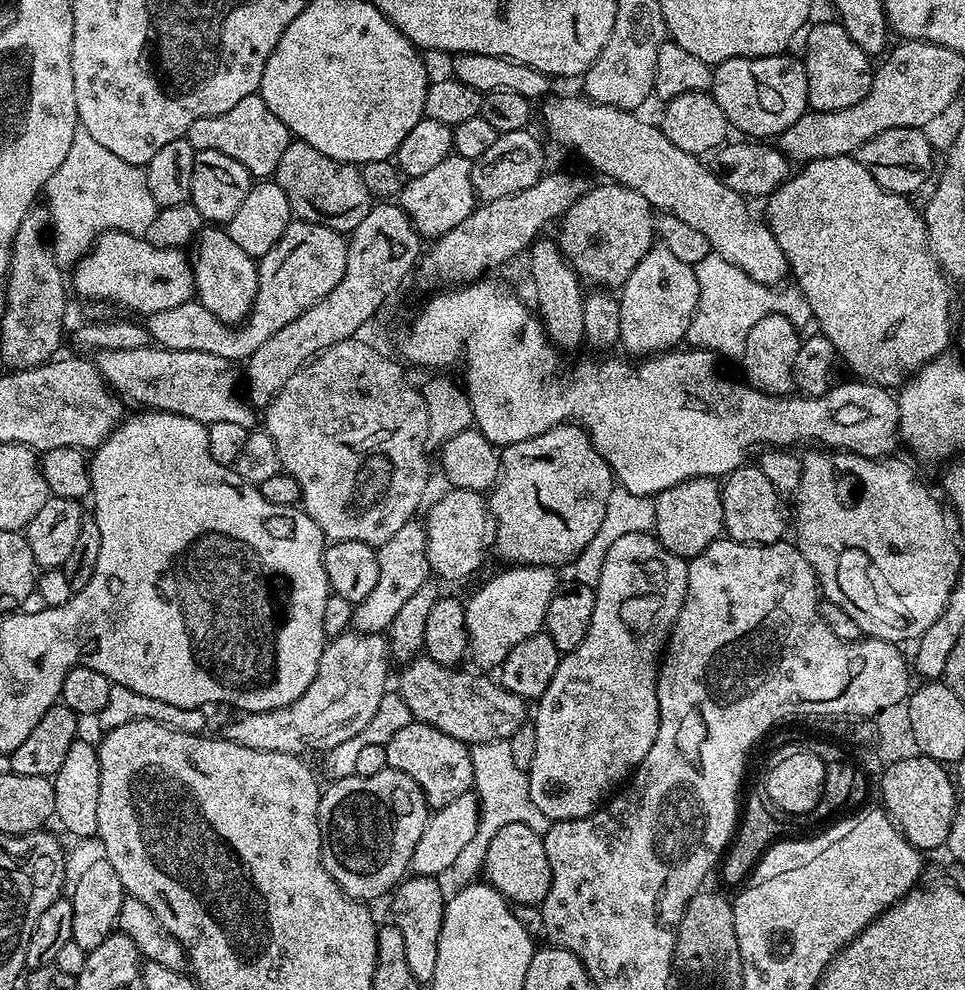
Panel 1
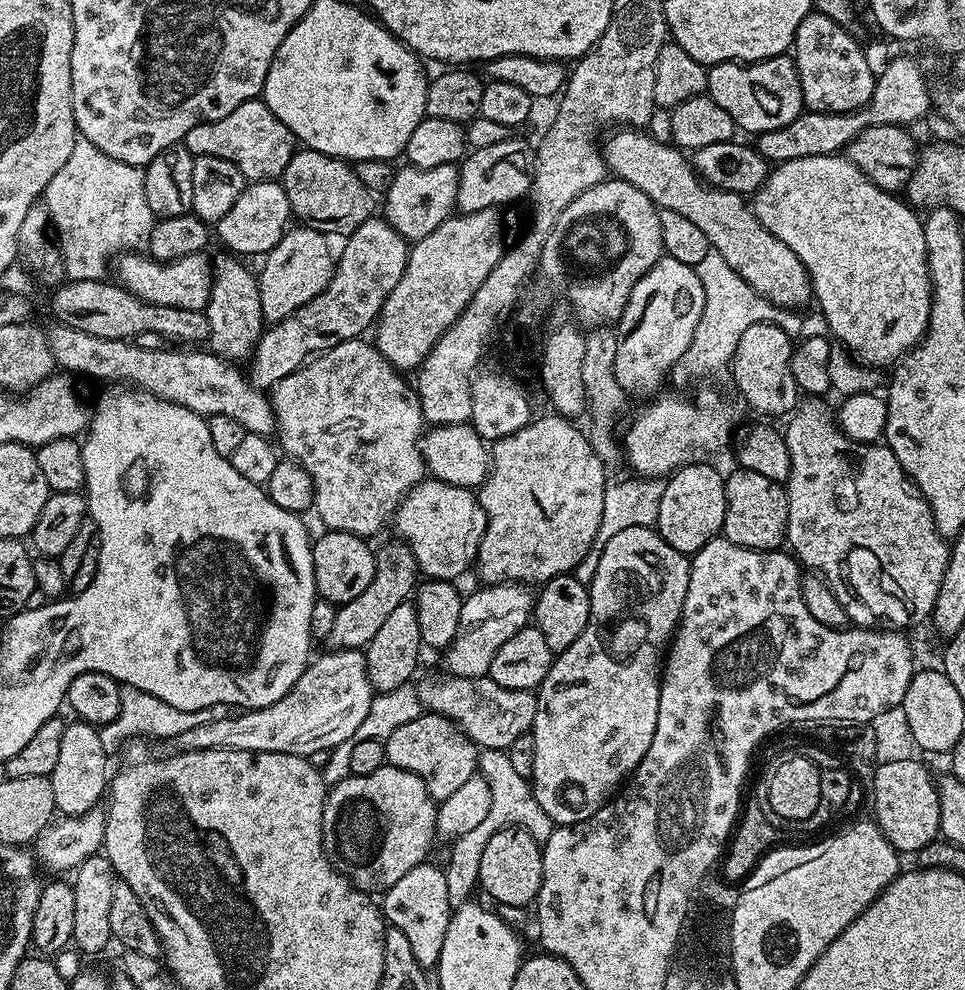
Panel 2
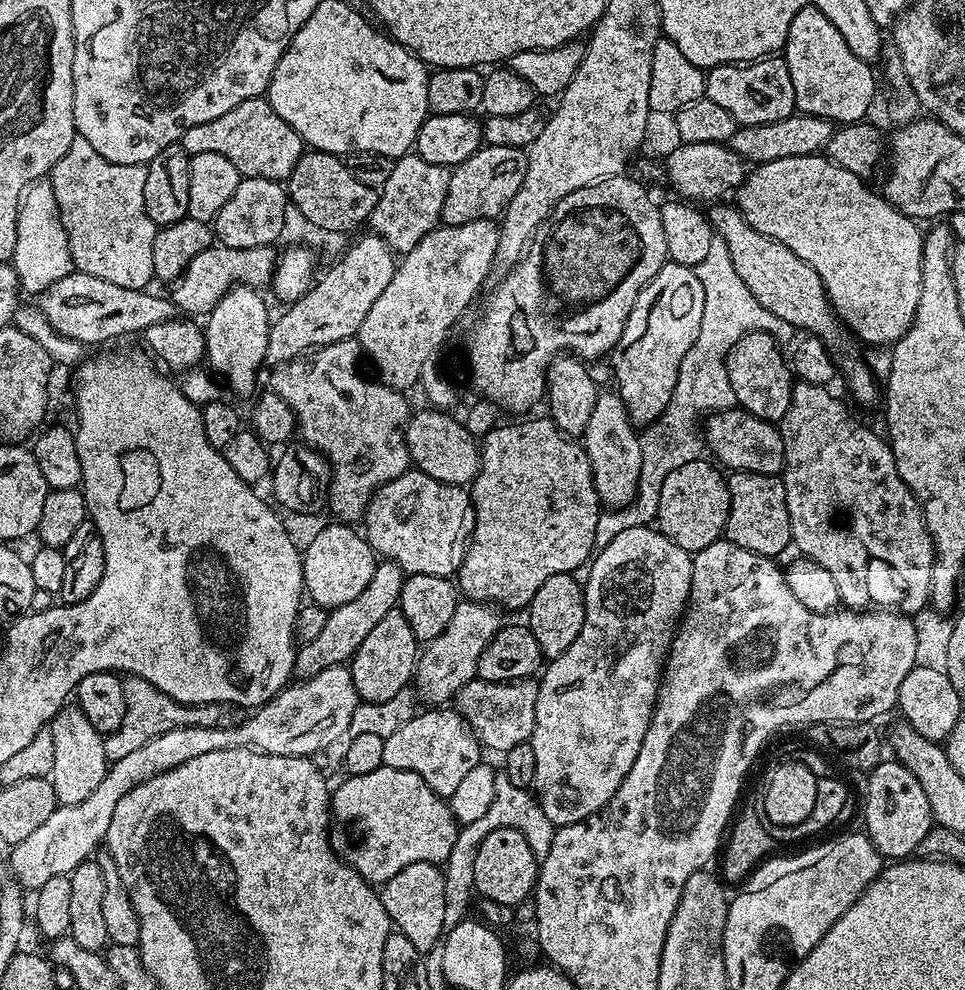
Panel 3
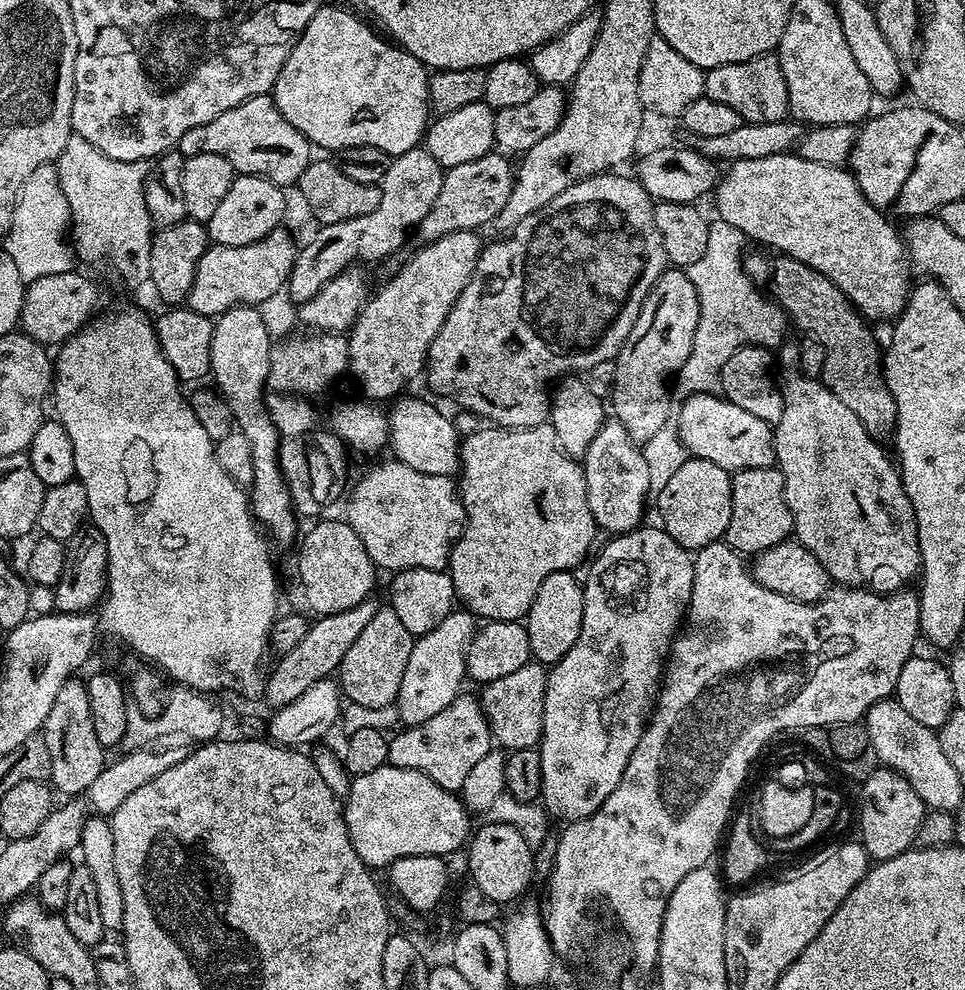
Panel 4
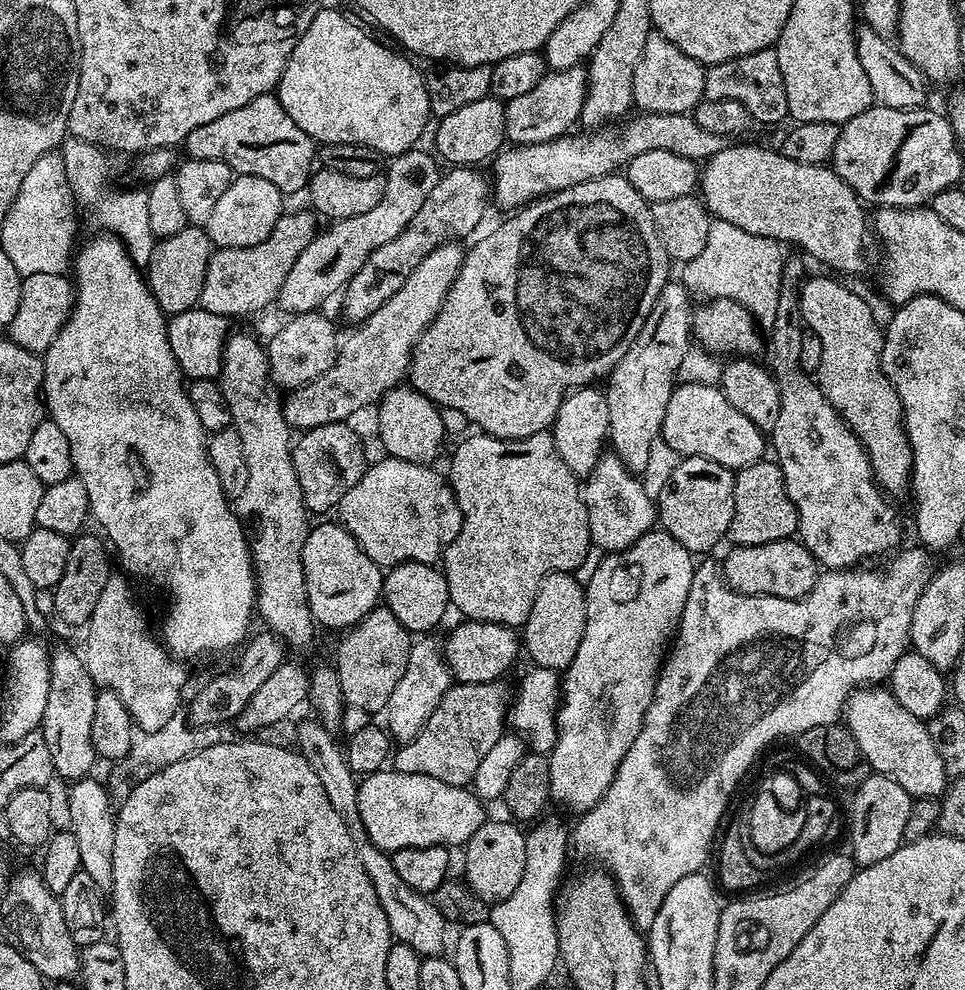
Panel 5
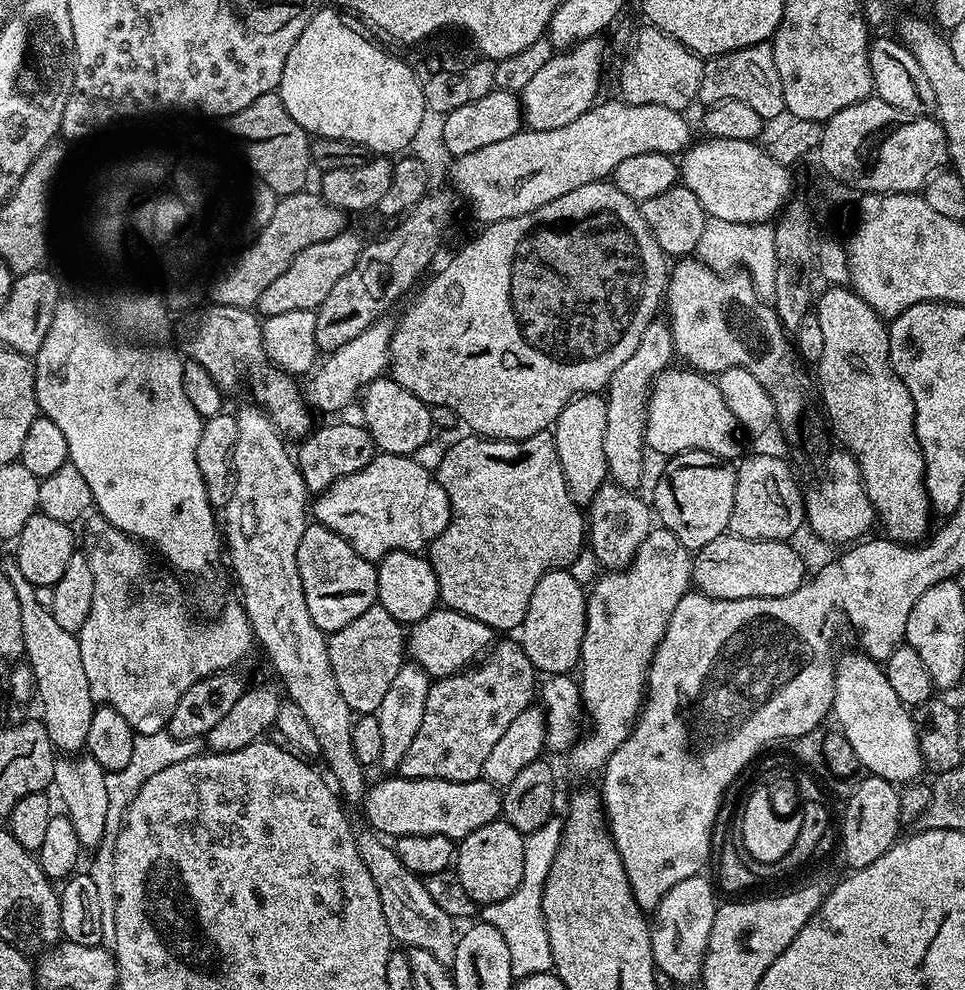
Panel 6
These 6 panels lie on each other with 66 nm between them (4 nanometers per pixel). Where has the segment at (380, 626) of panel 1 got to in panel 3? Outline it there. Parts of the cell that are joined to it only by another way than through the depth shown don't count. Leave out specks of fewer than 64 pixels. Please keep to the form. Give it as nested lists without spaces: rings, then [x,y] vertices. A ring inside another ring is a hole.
[[[381,559],[374,570],[374,578],[370,578],[366,590],[362,590],[362,594],[358,594],[354,602],[346,602],[346,606],[331,609],[326,618],[326,626],[322,626],[318,635],[303,641],[297,647],[295,675],[307,678],[330,666],[347,665],[358,650],[358,646],[362,646],[362,641],[369,636],[370,630],[374,630],[376,623],[381,618],[386,618],[390,610],[398,607],[405,575],[394,561]]]

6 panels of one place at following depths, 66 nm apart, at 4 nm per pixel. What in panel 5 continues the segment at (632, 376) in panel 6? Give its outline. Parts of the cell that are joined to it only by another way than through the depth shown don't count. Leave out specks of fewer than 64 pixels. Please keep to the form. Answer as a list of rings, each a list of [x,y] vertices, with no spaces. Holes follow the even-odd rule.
[[[669,282],[658,294],[638,338],[630,342],[630,350],[606,377],[606,406],[610,406],[608,439],[611,451],[635,474],[643,474],[650,450],[657,443],[660,427],[666,416],[666,406],[677,379],[676,371],[686,358],[692,336],[693,305],[688,305],[690,292],[680,282]]]

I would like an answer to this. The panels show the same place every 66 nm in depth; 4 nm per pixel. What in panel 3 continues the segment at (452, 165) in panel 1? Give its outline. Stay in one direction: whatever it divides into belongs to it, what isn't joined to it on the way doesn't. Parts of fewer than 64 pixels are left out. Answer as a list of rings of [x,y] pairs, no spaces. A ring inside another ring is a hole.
[[[405,154],[399,157],[392,165],[386,186],[379,189],[370,221],[371,231],[381,236],[393,253],[403,254],[414,250],[414,246],[418,246],[418,242],[422,242],[422,238],[426,238],[426,234],[430,234],[441,223],[442,202],[446,202],[446,190],[450,190],[451,177],[449,169],[434,166],[434,162],[426,162],[418,155]]]

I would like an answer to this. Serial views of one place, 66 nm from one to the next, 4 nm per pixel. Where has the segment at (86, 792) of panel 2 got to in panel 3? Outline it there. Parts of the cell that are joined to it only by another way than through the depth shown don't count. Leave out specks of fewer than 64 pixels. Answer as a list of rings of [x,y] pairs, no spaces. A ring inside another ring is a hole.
[[[75,706],[61,708],[60,713],[52,719],[50,731],[54,738],[54,766],[50,779],[57,801],[60,804],[86,802],[110,767],[105,737]]]

